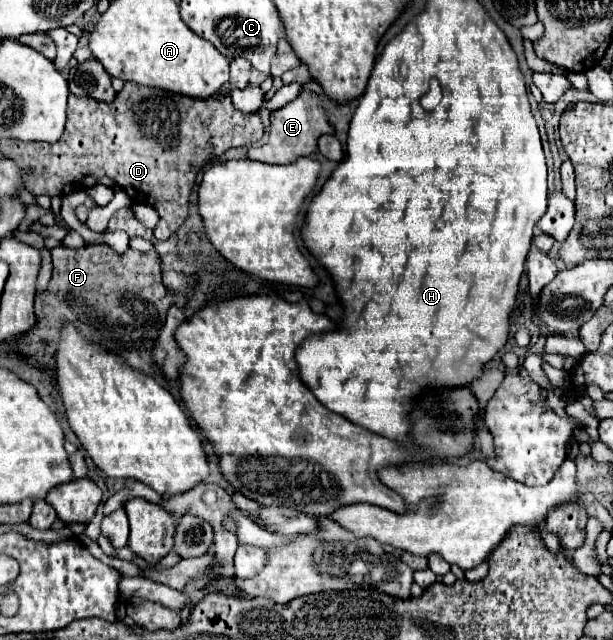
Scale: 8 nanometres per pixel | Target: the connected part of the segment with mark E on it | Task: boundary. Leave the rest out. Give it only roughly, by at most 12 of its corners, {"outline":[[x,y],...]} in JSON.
{"outline":[[302,89],[273,111],[251,160],[291,164],[333,134],[319,97]]}

